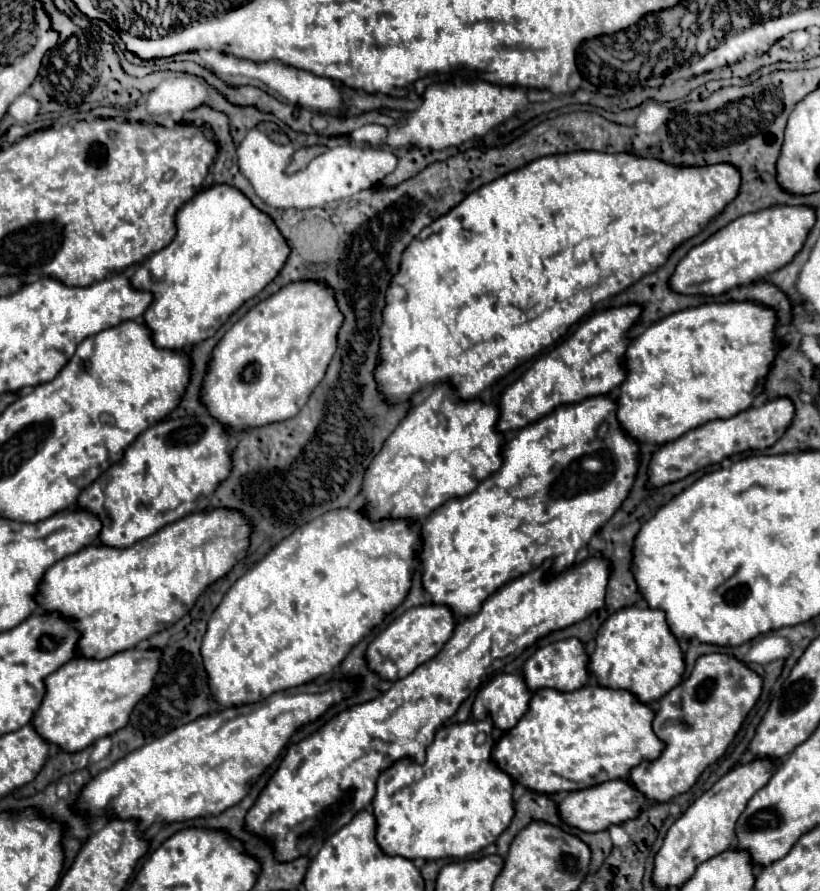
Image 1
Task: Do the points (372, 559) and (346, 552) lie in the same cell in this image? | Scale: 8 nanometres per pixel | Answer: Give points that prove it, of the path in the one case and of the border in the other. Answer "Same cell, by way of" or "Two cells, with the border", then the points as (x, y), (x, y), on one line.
Same cell, by way of (359, 558)

